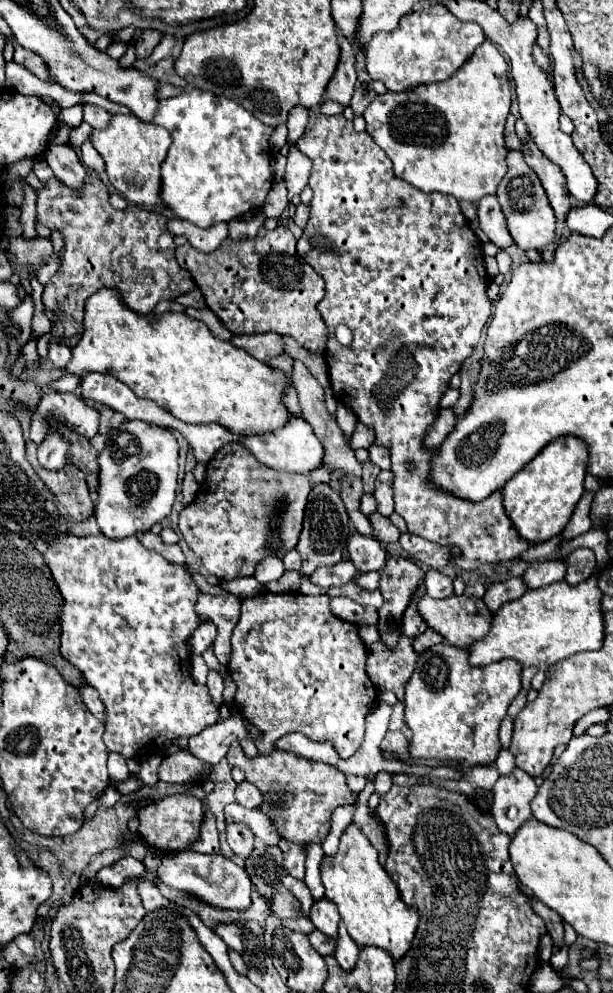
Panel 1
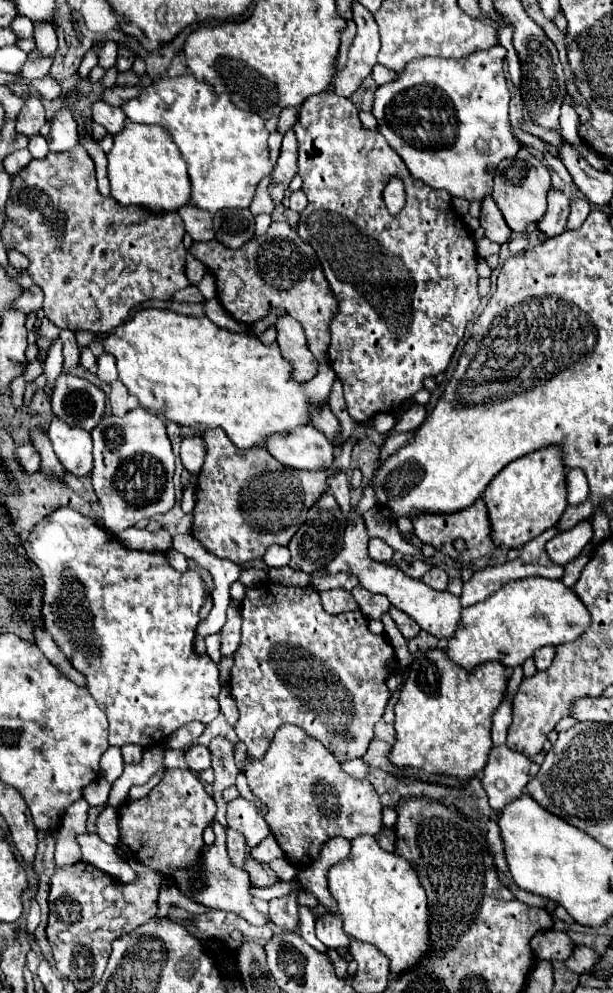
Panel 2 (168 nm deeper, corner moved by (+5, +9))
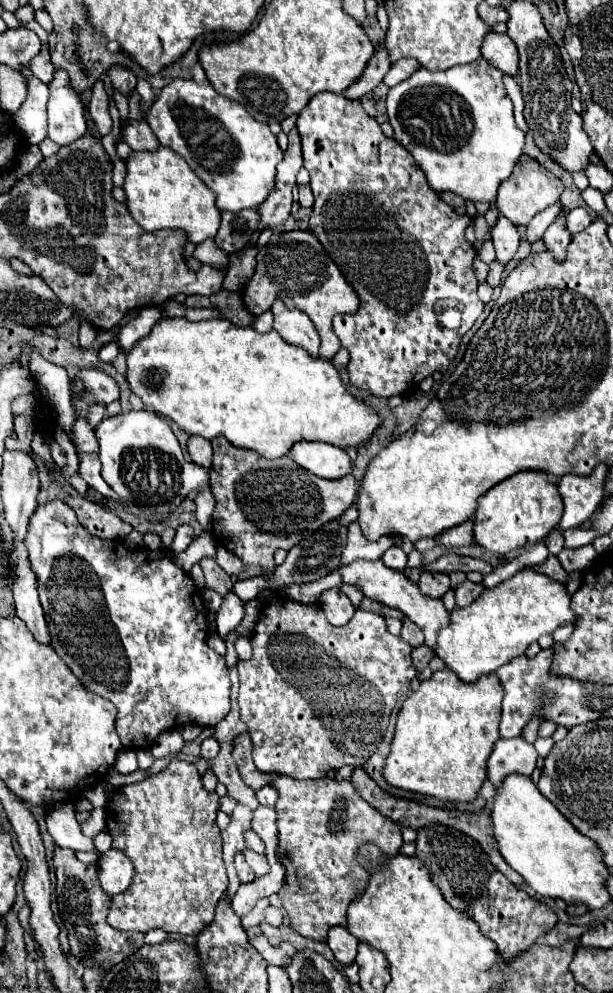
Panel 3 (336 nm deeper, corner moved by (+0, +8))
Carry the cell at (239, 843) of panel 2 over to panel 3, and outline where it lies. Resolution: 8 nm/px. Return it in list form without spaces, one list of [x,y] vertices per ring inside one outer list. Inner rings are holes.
[[[236,852],[236,856],[234,856],[234,866],[236,866],[236,872],[238,872],[240,882],[252,882],[252,880],[254,880],[254,874],[252,874],[250,866],[246,864],[242,852]]]

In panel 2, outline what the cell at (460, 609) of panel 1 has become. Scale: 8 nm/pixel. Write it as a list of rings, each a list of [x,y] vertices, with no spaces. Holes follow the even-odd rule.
[[[351,511],[351,519],[353,521],[345,529],[343,551],[327,565],[325,571],[327,573],[347,571],[347,573],[355,575],[359,579],[361,587],[365,587],[369,593],[385,595],[393,607],[397,607],[399,611],[407,613],[423,631],[435,635],[437,639],[449,639],[449,637],[453,637],[453,633],[457,629],[457,621],[461,617],[461,609],[463,609],[461,603],[459,603],[459,597],[451,595],[449,591],[435,591],[435,589],[427,587],[423,581],[405,575],[403,571],[399,571],[393,565],[373,561],[369,557],[369,553],[367,553],[369,537],[367,537],[367,529],[363,525],[363,519],[355,511]]]

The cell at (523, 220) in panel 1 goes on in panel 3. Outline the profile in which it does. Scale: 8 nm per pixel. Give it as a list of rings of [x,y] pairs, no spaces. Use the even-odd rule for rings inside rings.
[[[522,156],[520,162],[516,164],[516,170],[512,172],[512,176],[500,184],[496,204],[498,204],[500,214],[504,214],[512,224],[526,226],[540,210],[556,204],[558,198],[560,198],[560,194],[562,194],[562,182],[560,182],[560,178],[556,178],[550,170],[546,170],[534,158]]]

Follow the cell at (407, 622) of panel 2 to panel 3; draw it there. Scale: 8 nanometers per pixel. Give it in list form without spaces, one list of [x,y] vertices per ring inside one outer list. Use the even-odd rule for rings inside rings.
[[[404,618],[402,620],[402,634],[400,634],[410,646],[420,646],[420,644],[424,644],[424,634],[422,634],[422,630],[412,622],[412,620],[408,620],[408,618]]]

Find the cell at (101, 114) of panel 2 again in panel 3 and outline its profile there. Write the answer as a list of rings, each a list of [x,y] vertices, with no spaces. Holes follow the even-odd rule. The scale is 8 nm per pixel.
[[[122,120],[120,134],[132,150],[156,150],[160,146],[158,138],[144,120]]]

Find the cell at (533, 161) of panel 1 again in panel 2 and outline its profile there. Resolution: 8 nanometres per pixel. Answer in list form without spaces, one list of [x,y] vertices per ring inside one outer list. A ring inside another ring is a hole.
[[[551,189],[547,199],[549,199],[549,207],[547,207],[547,213],[543,215],[543,219],[539,221],[539,229],[547,237],[555,237],[567,229],[565,223],[569,217],[569,197],[557,189]]]

